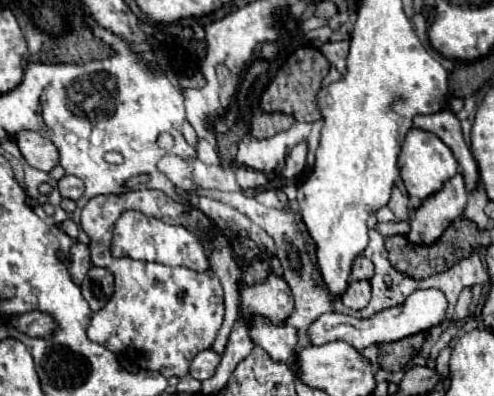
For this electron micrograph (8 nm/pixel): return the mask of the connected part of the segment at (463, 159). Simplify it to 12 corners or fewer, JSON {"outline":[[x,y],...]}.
{"outline":[[450,111],[416,115],[414,127],[438,135],[462,167],[468,191],[478,167]]}

